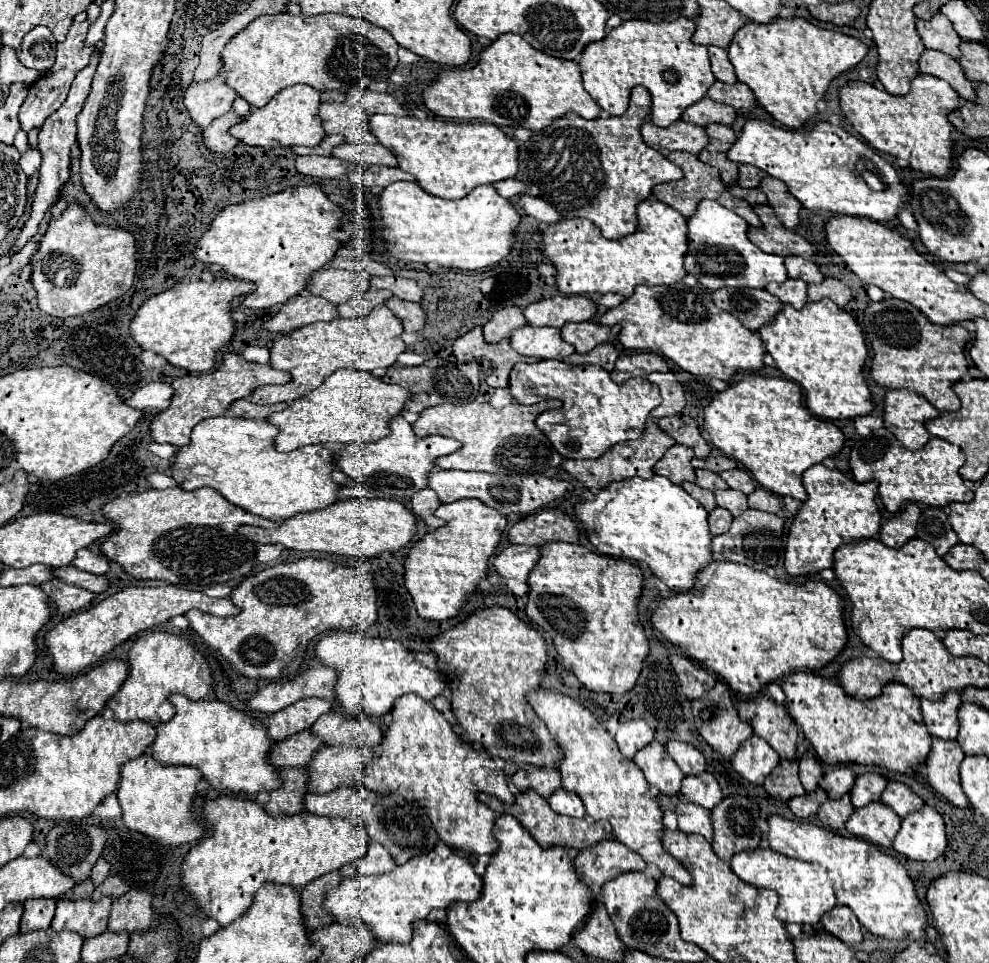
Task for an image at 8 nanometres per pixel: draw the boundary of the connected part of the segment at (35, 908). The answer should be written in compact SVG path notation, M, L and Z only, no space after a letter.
M29 899L23 905L25 913L21 919L21 933L49 929L55 915L55 899Z

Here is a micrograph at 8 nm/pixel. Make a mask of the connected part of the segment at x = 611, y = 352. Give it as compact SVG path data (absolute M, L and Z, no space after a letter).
M603 343L603 345L597 345L593 351L585 353L585 355L573 353L563 361L569 363L569 365L599 365L605 371L613 371L617 357L619 357L619 351L611 343Z

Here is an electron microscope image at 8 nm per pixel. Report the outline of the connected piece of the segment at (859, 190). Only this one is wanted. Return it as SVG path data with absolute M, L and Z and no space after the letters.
M747 121L737 143L729 149L727 157L735 163L747 163L753 165L767 175L781 179L787 183L789 191L801 201L805 209L811 211L829 211L833 215L857 215L867 217L877 223L893 221L901 209L905 209L905 197L907 187L901 183L897 171L867 143L847 133L843 127L831 125L831 123L817 123L809 129L779 129L765 121Z

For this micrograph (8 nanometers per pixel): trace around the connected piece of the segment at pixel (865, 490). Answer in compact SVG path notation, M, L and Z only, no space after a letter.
M813 465L803 473L803 485L809 499L791 523L785 549L785 569L793 577L833 569L833 553L837 547L861 539L873 539L881 531L881 511L875 501L877 481L853 483L853 479L847 479L841 471Z

